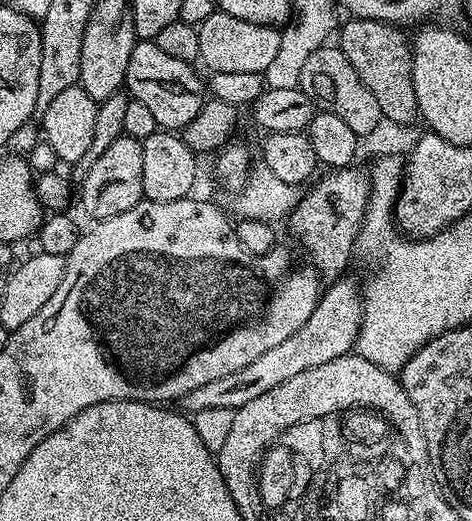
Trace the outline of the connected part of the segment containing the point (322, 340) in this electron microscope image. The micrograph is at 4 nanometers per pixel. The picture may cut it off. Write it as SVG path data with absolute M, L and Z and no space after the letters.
M349 277L333 280L323 290L312 317L308 317L308 321L304 321L304 325L300 325L300 329L296 329L296 333L288 337L288 341L266 350L261 357L256 357L256 361L244 365L244 369L236 369L236 373L228 373L228 377L219 377L216 381L208 381L208 385L192 389L192 393L181 399L181 410L193 413L213 407L237 409L248 405L248 401L253 401L255 397L268 393L268 389L284 385L284 381L304 373L304 369L325 365L328 361L336 361L336 357L351 354L355 350L358 330L362 324L363 298L360 287L357 287Z

